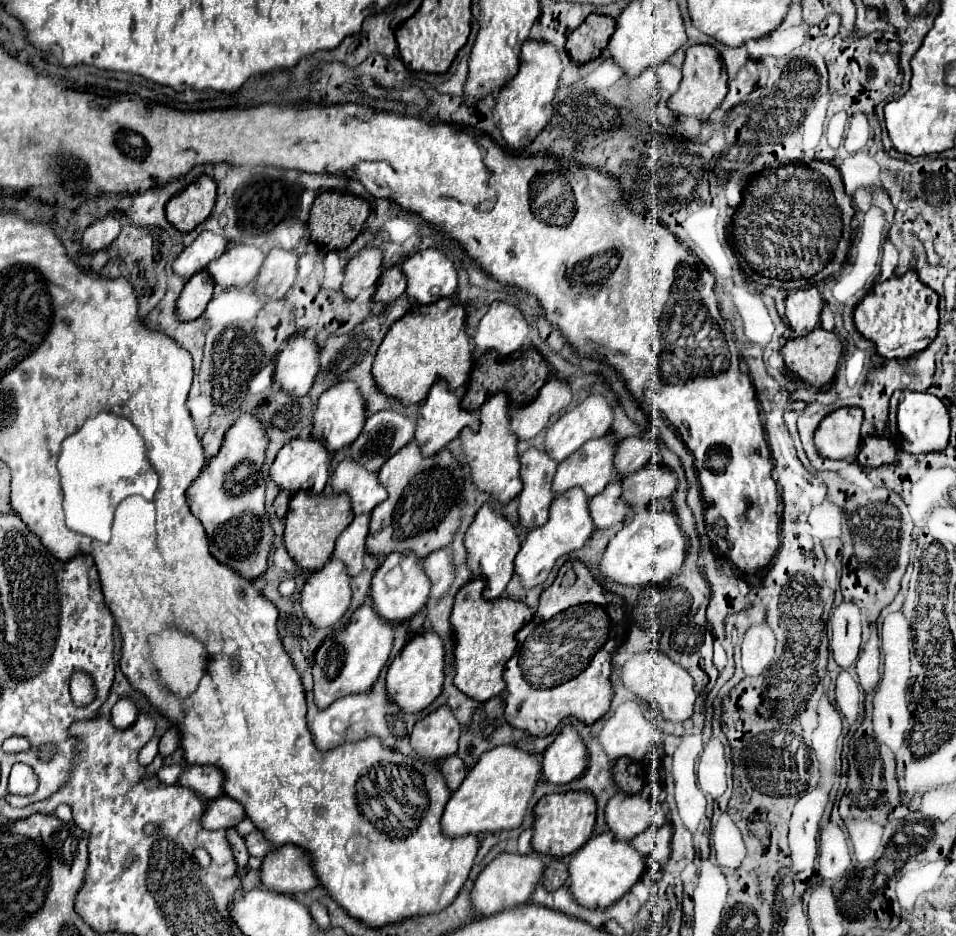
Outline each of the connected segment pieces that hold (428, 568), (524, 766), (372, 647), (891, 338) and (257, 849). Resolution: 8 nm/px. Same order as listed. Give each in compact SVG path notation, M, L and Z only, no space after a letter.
M444 548L444 550L432 552L430 556L426 556L422 566L424 566L426 576L430 578L430 584L432 584L430 598L434 598L434 600L442 598L454 580L454 562L452 562L450 550Z
M502 746L484 752L478 764L466 774L466 780L460 784L460 788L452 792L452 798L448 800L442 816L442 832L450 838L458 838L464 834L484 834L518 828L522 824L528 800L532 798L538 778L540 758L534 754L522 752L514 746Z
M370 604L358 608L352 614L348 626L338 636L328 636L316 652L312 674L314 674L314 700L318 708L328 708L332 702L348 694L360 694L370 690L390 656L392 640L394 640L392 624L384 622Z
M916 272L876 284L856 306L856 330L876 346L876 354L888 360L906 360L924 350L938 334L938 294L920 282Z
M254 830L254 832L246 834L244 842L246 842L246 848L248 848L250 856L264 858L270 852L270 842L264 838L264 834L260 830Z

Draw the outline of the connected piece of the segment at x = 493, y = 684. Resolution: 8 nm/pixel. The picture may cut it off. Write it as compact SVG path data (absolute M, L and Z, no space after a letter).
M474 578L470 580L458 594L454 602L454 610L450 616L450 624L454 630L456 638L456 648L454 648L454 686L468 694L474 700L488 700L498 696L504 690L504 666L512 658L518 642L516 642L516 632L526 626L534 610L528 608L526 604L512 600L512 598L496 598L496 600L484 600L482 598L482 588L484 580Z

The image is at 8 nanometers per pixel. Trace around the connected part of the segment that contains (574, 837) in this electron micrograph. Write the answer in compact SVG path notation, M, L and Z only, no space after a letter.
M566 792L566 794L548 794L538 800L534 806L534 836L532 848L538 854L550 856L570 856L590 838L596 822L596 800L590 792Z

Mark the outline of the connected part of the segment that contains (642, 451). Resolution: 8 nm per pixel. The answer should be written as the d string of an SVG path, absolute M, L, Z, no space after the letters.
M624 438L618 444L618 452L614 454L614 468L620 478L630 476L632 472L650 464L656 448L644 438Z

